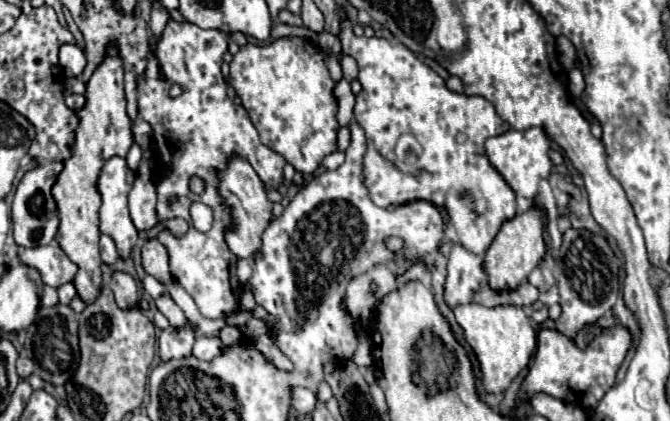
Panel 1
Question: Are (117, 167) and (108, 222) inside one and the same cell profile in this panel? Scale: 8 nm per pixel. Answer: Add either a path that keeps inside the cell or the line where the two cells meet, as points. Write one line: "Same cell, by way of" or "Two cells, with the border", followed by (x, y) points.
Same cell, by way of (112, 192), (108, 201)

